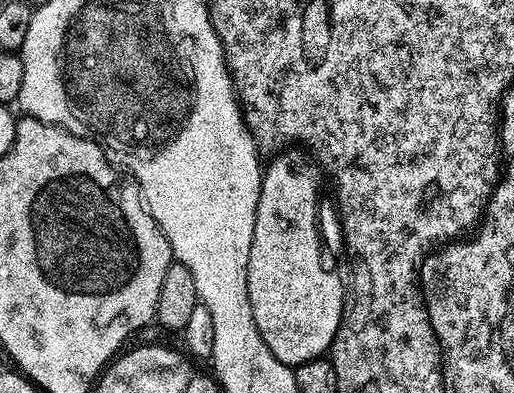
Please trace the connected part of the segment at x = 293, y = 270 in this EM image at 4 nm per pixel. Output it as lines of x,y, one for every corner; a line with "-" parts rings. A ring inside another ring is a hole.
284,148
273,158
276,159
269,166
267,163
263,167
260,179
254,236
250,240
248,291
250,304
254,308
254,324
258,324
262,340
266,340
266,348
270,348
270,352
274,352
282,364
295,368
303,362
325,357
331,351
332,341
344,318
346,286
340,283
334,271
324,267
326,251
320,239
316,192
322,170
317,159
304,148

